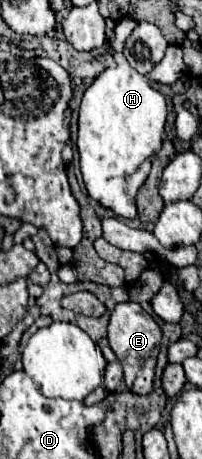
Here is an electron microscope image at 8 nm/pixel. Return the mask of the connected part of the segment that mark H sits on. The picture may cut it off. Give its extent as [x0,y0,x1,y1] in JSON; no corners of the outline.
[79,17,167,219]

